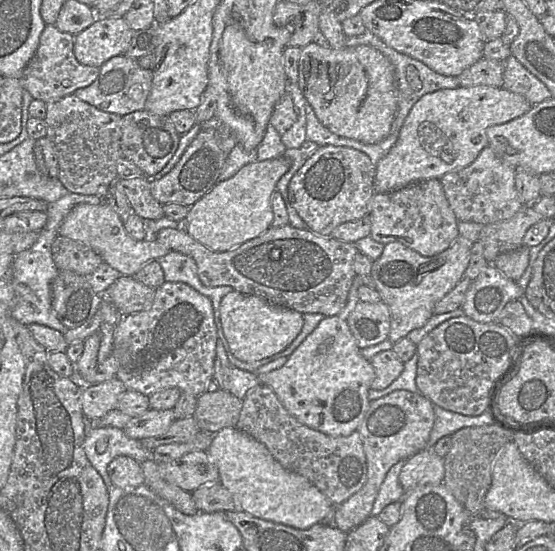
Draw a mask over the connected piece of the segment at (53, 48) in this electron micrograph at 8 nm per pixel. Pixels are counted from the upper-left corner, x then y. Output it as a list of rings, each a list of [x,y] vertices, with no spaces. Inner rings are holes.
[[[46,24],[40,35],[39,46],[20,77],[21,84],[34,99],[45,103],[73,94],[91,85],[99,75],[99,68],[78,62],[74,54],[75,35],[61,32],[54,25]]]

